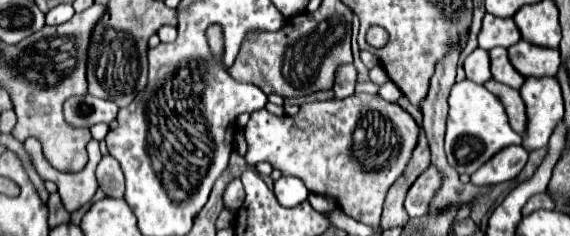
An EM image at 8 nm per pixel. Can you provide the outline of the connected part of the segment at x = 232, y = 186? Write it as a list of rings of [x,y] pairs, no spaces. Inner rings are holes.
[[[234,178],[224,190],[224,208],[226,210],[238,210],[242,202],[244,202],[244,188],[242,188],[240,180]]]

